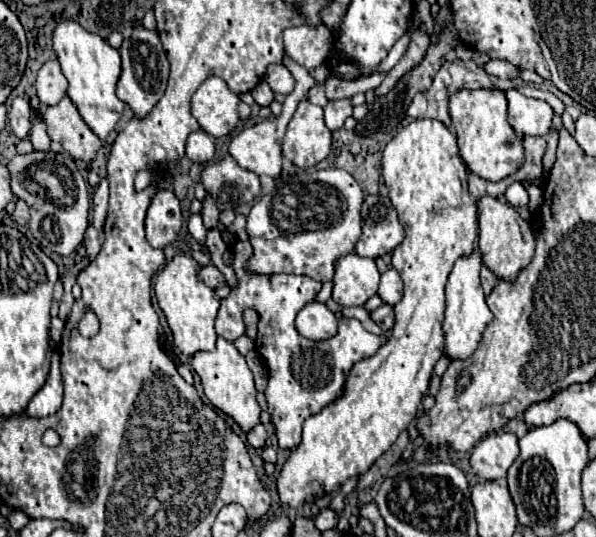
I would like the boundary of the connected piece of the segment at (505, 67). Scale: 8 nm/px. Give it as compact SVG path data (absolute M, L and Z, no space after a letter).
M490 60L484 65L484 70L490 74L499 78L515 79L518 77L518 68L509 62L502 60Z

